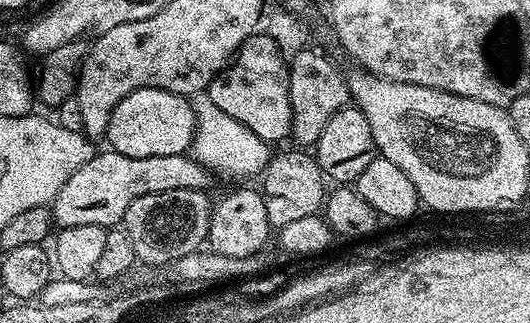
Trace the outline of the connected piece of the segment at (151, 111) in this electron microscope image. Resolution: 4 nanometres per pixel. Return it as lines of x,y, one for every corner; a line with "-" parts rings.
141,88
128,94
112,110
105,143
128,158
150,158
152,154
183,154
194,143
193,103
187,97
163,88

